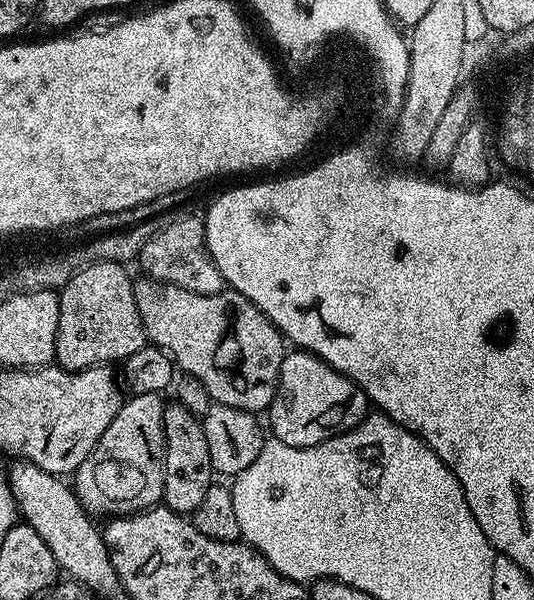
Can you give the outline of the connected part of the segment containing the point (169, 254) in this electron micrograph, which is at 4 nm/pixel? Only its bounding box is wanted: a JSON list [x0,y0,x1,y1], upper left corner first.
[138,216,226,295]

